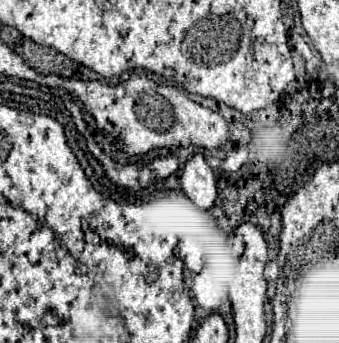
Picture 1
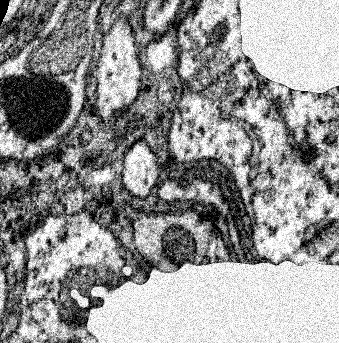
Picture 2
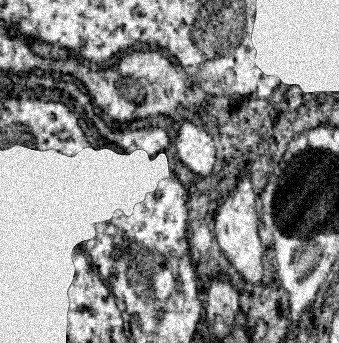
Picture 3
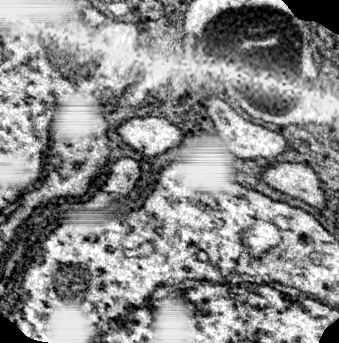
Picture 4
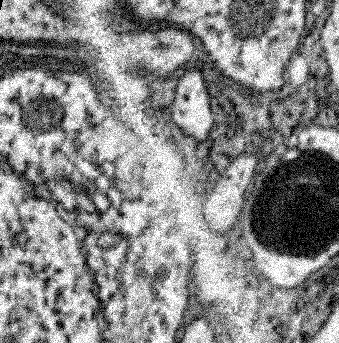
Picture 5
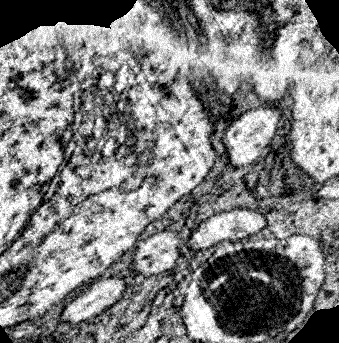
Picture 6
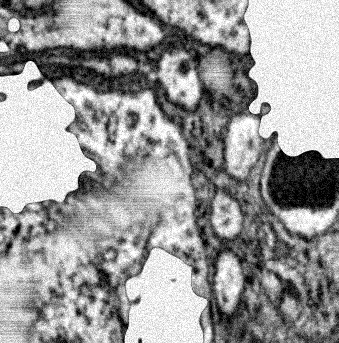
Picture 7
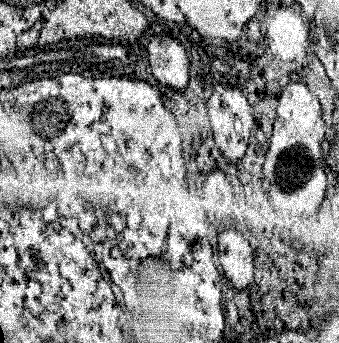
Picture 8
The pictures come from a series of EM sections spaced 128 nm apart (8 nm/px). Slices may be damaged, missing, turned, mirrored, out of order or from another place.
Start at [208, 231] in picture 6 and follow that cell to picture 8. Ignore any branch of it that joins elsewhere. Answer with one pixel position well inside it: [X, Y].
[230, 113]

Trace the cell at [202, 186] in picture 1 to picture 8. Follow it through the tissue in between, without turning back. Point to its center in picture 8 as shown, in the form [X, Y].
[169, 64]

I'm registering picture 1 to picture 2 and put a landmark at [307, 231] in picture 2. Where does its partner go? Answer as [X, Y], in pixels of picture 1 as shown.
[22, 148]

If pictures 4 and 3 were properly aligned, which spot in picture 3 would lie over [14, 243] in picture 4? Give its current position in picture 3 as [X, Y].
[26, 68]

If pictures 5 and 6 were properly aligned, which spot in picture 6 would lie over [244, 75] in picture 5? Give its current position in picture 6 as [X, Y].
[295, 162]

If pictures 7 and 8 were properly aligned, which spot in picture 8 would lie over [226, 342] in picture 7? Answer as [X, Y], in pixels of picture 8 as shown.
[234, 342]

